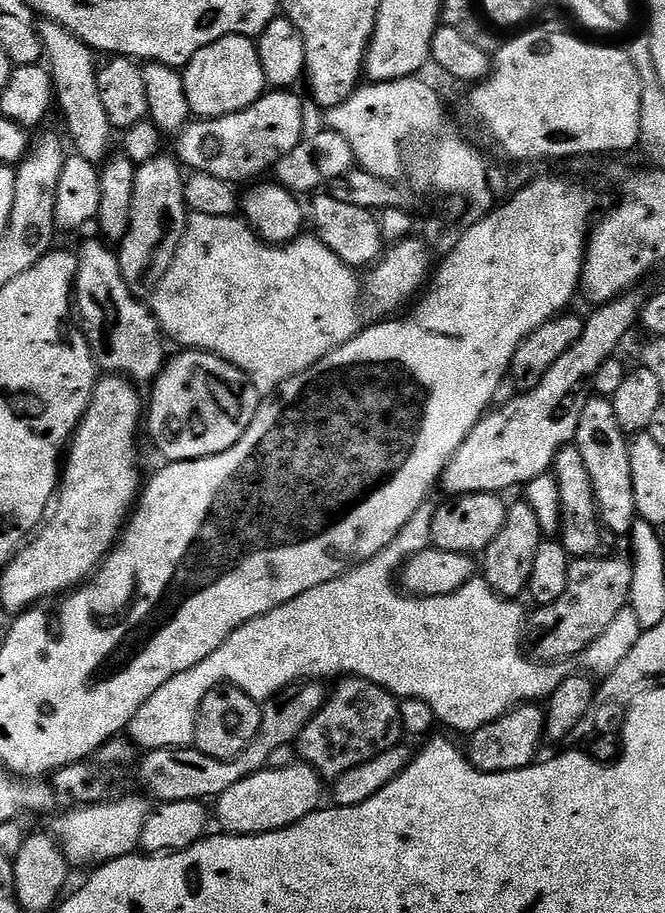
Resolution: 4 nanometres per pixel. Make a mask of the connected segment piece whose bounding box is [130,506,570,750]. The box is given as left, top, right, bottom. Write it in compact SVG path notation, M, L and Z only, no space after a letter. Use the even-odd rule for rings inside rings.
M432 506L418 509L414 514L414 518L410 518L410 522L406 522L406 526L402 526L402 530L398 530L396 543L391 544L387 550L374 554L374 558L356 565L352 571L345 572L344 575L334 578L330 582L322 582L322 586L314 586L314 590L306 590L306 594L298 594L298 598L294 598L290 602L286 602L282 606L278 606L274 610L254 618L250 622L246 622L238 630L234 630L234 634L230 634L230 638L226 638L226 642L222 642L222 646L218 646L218 650L214 650L214 654L210 654L210 658L202 658L202 662L198 662L198 666L190 666L190 670L182 670L182 674L174 674L174 678L170 678L170 682L166 682L166 686L162 686L156 691L147 700L146 706L142 706L142 710L138 710L138 714L134 714L130 725L130 733L132 732L132 736L130 735L131 743L140 750L189 747L193 743L192 730L196 723L198 710L202 706L202 698L206 698L206 694L210 694L210 690L221 686L237 688L242 690L252 700L263 702L271 696L278 695L280 691L288 688L291 684L320 682L325 679L323 676L332 676L331 678L357 676L382 686L397 698L405 700L418 698L422 702L427 702L430 710L434 710L437 721L441 725L445 724L446 727L453 728L456 732L465 732L465 734L477 732L482 726L502 718L506 713L511 712L514 708L519 708L522 704L547 701L548 697L554 694L554 690L558 690L558 686L562 686L562 682L570 675L570 672L569 669L564 669L567 667L563 663L533 662L526 655L525 649L522 647L522 641L526 636L526 611L524 612L520 602L517 602L515 599L504 599L500 595L496 595L483 578L473 578L470 582L466 582L466 586L462 586L454 594L429 596L427 598L406 598L405 593L398 587L398 573L403 569L404 561L430 547L432 542L432 519L435 513L436 508Z

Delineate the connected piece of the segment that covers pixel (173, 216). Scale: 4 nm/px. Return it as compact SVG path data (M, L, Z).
M175 155L155 156L136 169L134 202L130 202L130 226L123 240L119 241L118 255L122 278L137 298L152 297L178 254L190 215L188 203L184 200L185 179Z

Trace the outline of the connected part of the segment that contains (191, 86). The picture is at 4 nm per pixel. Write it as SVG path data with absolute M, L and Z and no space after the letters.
M227 36L194 54L182 72L186 102L193 117L213 120L226 114L238 114L260 100L266 85L256 45L257 41L247 36Z

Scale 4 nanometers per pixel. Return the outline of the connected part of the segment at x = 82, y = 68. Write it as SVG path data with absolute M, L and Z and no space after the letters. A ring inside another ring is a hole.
M41 19L38 24L40 30L40 37L42 38L42 46L44 47L44 60L46 61L46 67L48 72L52 76L52 85L54 86L54 90L56 91L56 104L58 105L58 112L61 112L64 115L64 124L68 127L68 136L67 139L70 141L72 139L72 144L74 147L75 155L81 156L82 158L86 158L86 162L90 162L91 164L95 164L97 166L103 165L104 161L108 159L110 155L110 149L108 147L112 144L112 135L114 135L114 129L112 123L110 122L110 118L106 114L106 106L102 106L102 94L98 94L98 78L96 77L96 73L98 71L98 63L96 64L96 60L98 60L97 53L93 52L91 48L86 46L86 42L82 42L78 39L74 34L70 34L70 30L66 30L61 26L61 24L56 24L52 20Z

